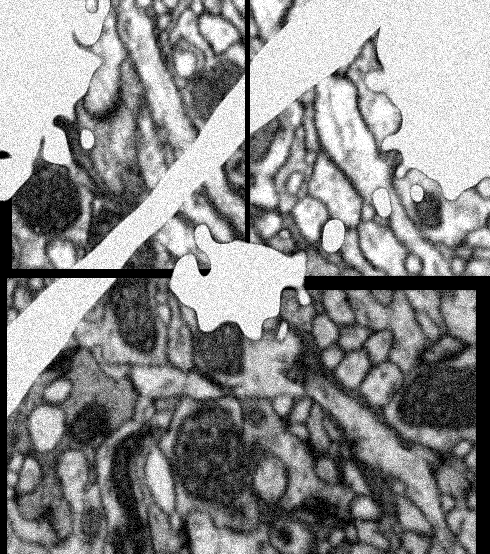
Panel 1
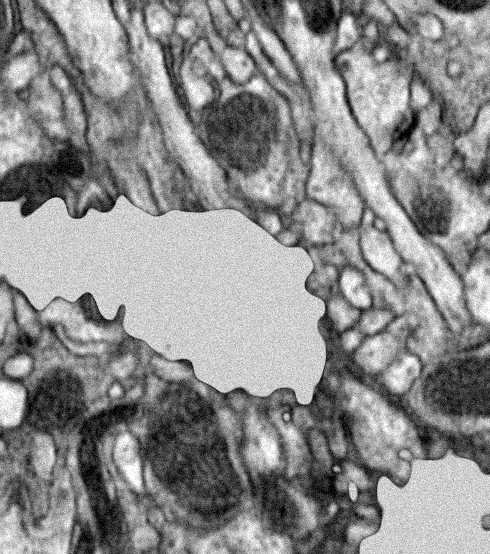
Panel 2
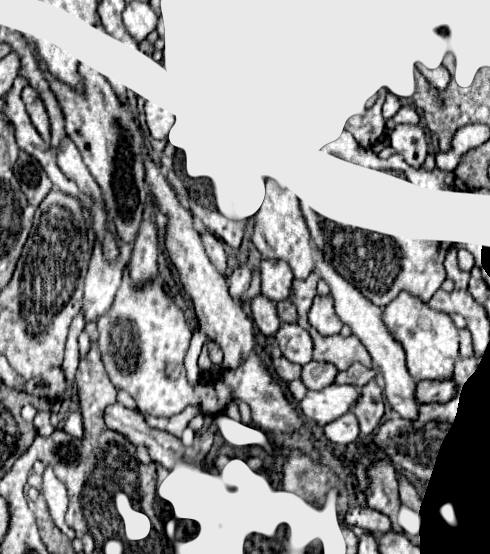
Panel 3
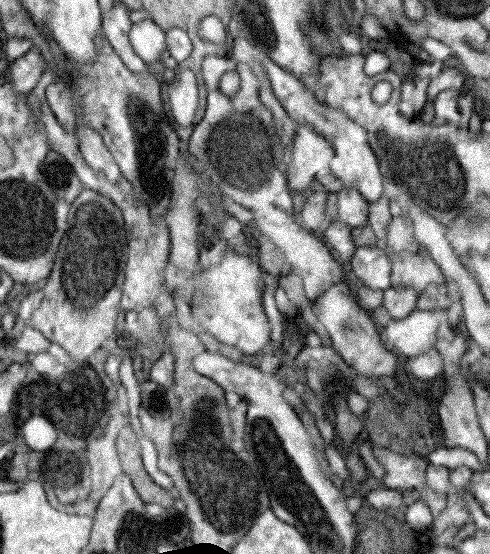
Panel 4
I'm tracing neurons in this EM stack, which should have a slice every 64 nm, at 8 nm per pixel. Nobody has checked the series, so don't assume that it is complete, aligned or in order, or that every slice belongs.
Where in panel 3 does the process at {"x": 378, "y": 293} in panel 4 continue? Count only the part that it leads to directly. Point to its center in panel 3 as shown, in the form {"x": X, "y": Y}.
{"x": 289, "y": 372}

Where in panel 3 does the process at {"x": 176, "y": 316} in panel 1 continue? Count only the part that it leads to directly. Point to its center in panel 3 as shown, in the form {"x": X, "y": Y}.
{"x": 110, "y": 509}

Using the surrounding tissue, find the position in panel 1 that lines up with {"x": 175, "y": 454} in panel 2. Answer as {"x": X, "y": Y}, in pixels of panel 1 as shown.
{"x": 207, "y": 473}

